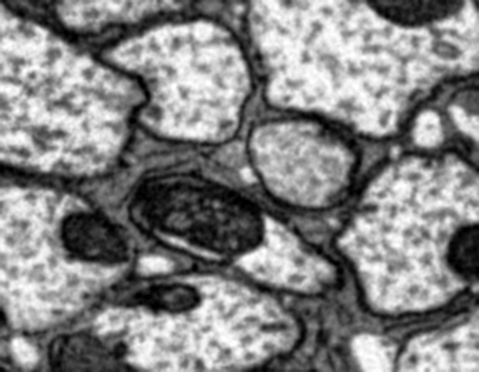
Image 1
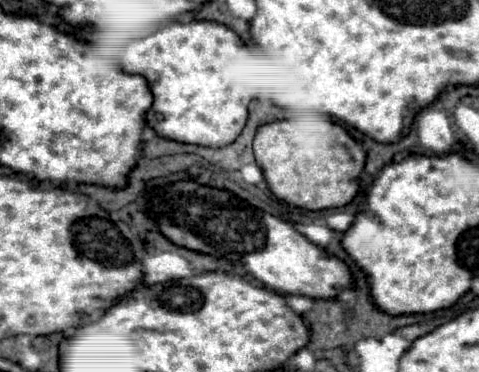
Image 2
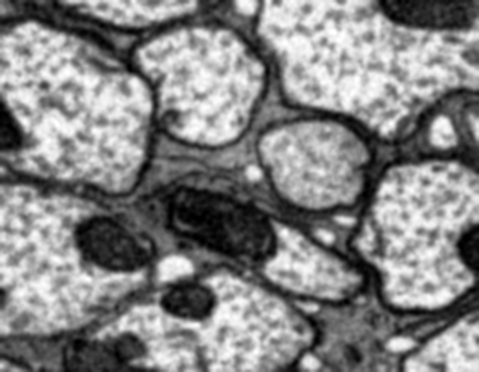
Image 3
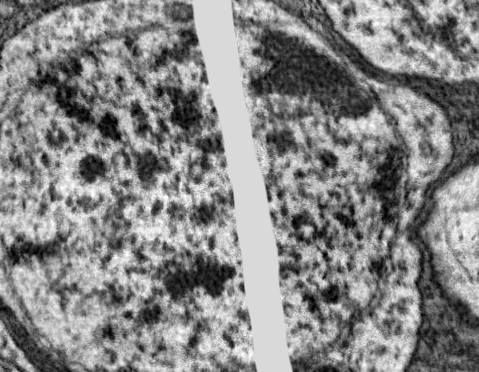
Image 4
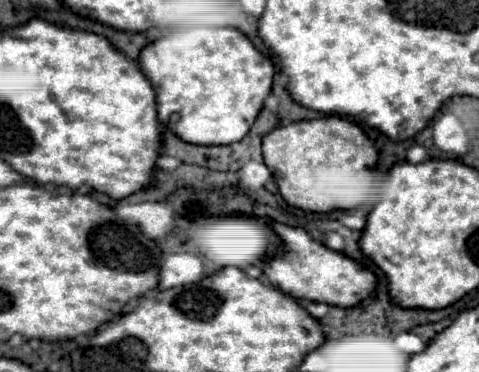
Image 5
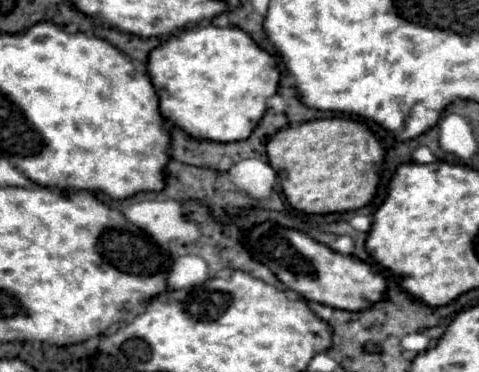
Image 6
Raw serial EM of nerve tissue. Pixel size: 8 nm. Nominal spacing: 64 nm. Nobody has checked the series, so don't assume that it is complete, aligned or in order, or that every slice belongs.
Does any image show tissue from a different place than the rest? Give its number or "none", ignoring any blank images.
4

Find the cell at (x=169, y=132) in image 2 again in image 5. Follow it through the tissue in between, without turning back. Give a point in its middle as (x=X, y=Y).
(x=215, y=80)

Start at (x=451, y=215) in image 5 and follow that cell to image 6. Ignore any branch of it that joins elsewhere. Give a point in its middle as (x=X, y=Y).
(x=444, y=228)

